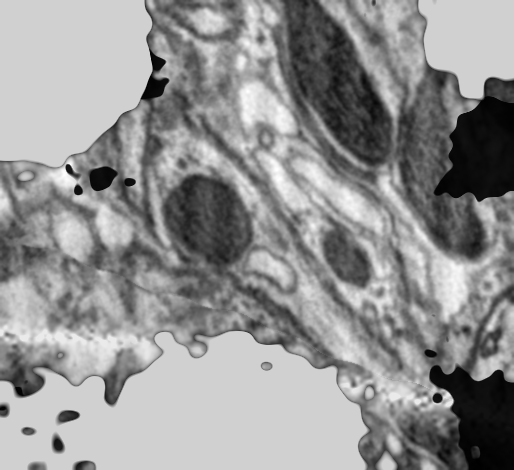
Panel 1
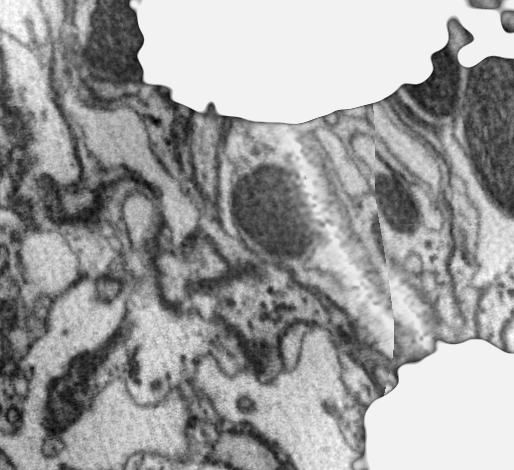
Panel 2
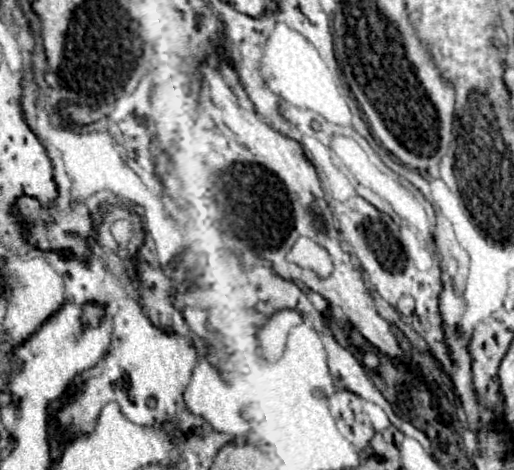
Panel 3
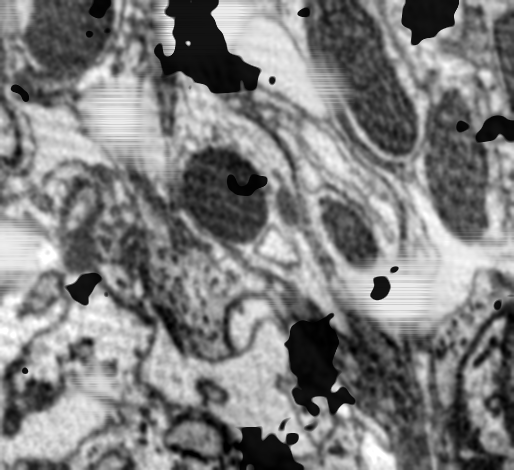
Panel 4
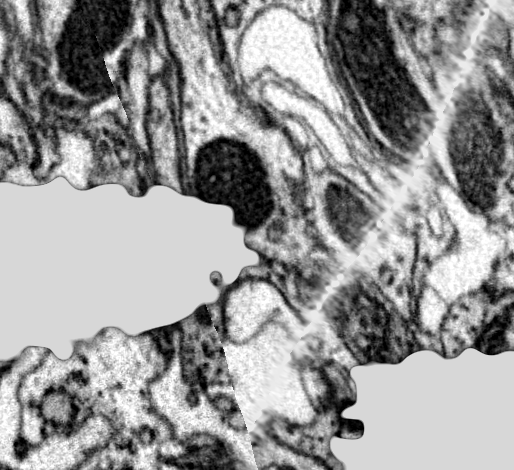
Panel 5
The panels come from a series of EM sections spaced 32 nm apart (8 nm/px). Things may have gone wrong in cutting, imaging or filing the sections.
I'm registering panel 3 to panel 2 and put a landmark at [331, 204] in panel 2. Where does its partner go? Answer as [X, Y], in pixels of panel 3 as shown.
[325, 210]

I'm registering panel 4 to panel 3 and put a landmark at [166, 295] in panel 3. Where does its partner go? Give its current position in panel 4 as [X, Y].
[128, 265]

